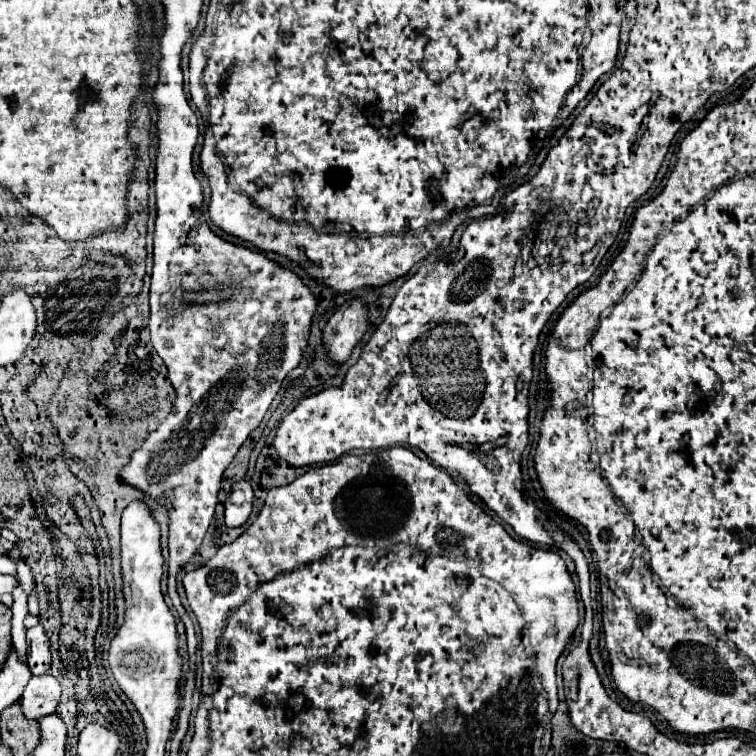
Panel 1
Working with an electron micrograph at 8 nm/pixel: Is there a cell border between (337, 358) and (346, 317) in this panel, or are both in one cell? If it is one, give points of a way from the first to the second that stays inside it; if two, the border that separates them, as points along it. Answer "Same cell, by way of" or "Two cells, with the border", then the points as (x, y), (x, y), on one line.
Same cell, by way of (337, 349)

